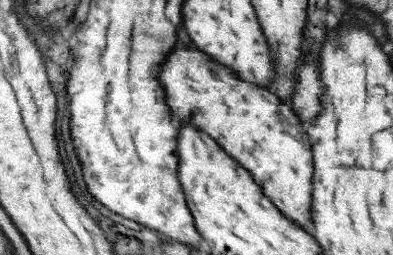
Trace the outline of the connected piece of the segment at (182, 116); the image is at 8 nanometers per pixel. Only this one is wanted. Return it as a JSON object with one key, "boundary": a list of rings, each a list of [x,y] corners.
{"boundary":[[[195,45],[175,47],[175,51],[163,60],[159,81],[167,91],[167,105],[171,107],[178,128],[183,123],[195,125],[210,134],[242,167],[254,174],[254,180],[262,185],[267,197],[291,220],[303,228],[312,230],[314,223],[314,147],[310,141],[308,125],[292,106],[281,101],[271,89],[249,83],[237,76],[235,70],[213,60],[207,52]]]}

